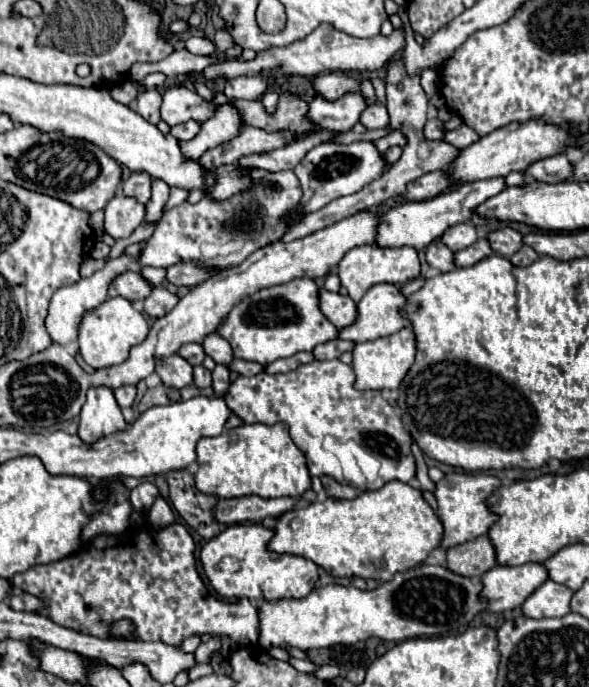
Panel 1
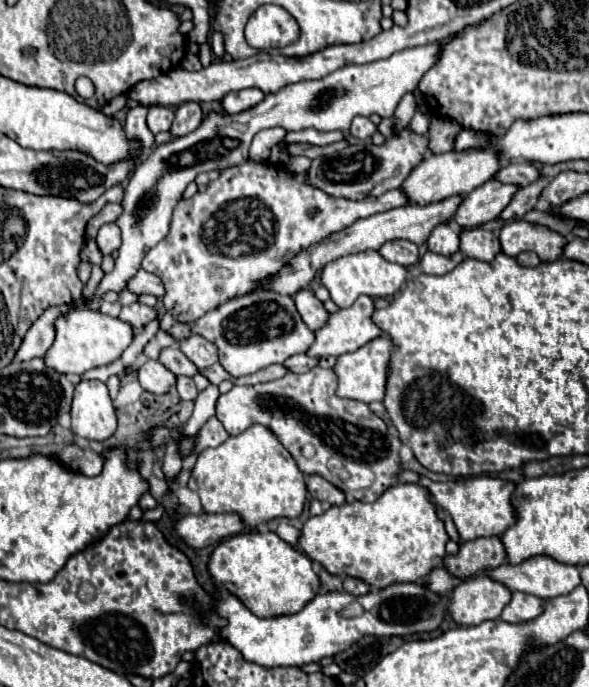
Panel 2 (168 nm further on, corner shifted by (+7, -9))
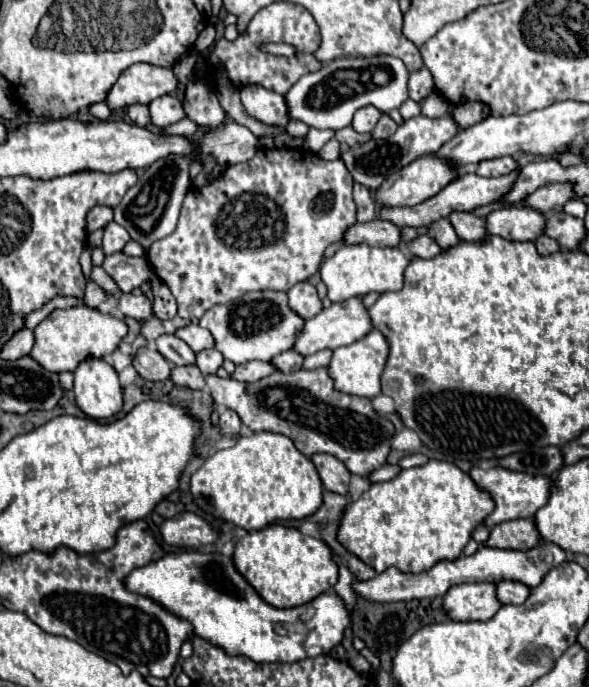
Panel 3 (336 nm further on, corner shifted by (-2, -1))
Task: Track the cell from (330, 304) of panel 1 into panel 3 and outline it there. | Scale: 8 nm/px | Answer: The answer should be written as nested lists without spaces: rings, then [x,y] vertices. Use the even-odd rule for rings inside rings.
[[[309,282],[295,284],[287,292],[287,298],[289,298],[289,308],[293,308],[293,312],[297,312],[297,316],[301,316],[305,320],[313,318],[315,314],[319,314],[323,310],[315,286],[311,286]]]

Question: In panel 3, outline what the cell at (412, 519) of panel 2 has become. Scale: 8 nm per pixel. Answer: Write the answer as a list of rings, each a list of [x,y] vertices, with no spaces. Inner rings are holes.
[[[429,460],[423,466],[401,470],[395,478],[387,482],[371,484],[359,500],[351,502],[341,518],[339,542],[365,564],[373,566],[377,572],[387,570],[389,566],[399,568],[401,572],[423,572],[429,570],[437,560],[457,560],[463,548],[473,536],[473,530],[483,524],[483,520],[493,512],[495,504],[489,492],[481,490],[467,472],[463,472],[453,462]]]

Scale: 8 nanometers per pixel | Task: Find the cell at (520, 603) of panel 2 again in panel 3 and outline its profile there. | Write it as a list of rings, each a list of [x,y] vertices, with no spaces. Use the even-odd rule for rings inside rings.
[[[501,580],[501,584],[495,584],[495,592],[501,604],[523,604],[529,596],[529,588],[525,588],[525,584],[513,584],[509,580]]]

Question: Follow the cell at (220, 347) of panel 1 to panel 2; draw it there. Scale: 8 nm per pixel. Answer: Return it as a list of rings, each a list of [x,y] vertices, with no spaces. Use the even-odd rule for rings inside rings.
[[[190,336],[190,338],[184,338],[178,342],[180,350],[200,368],[210,368],[212,364],[218,362],[218,352],[216,352],[216,346],[208,340],[204,340],[202,336]]]

